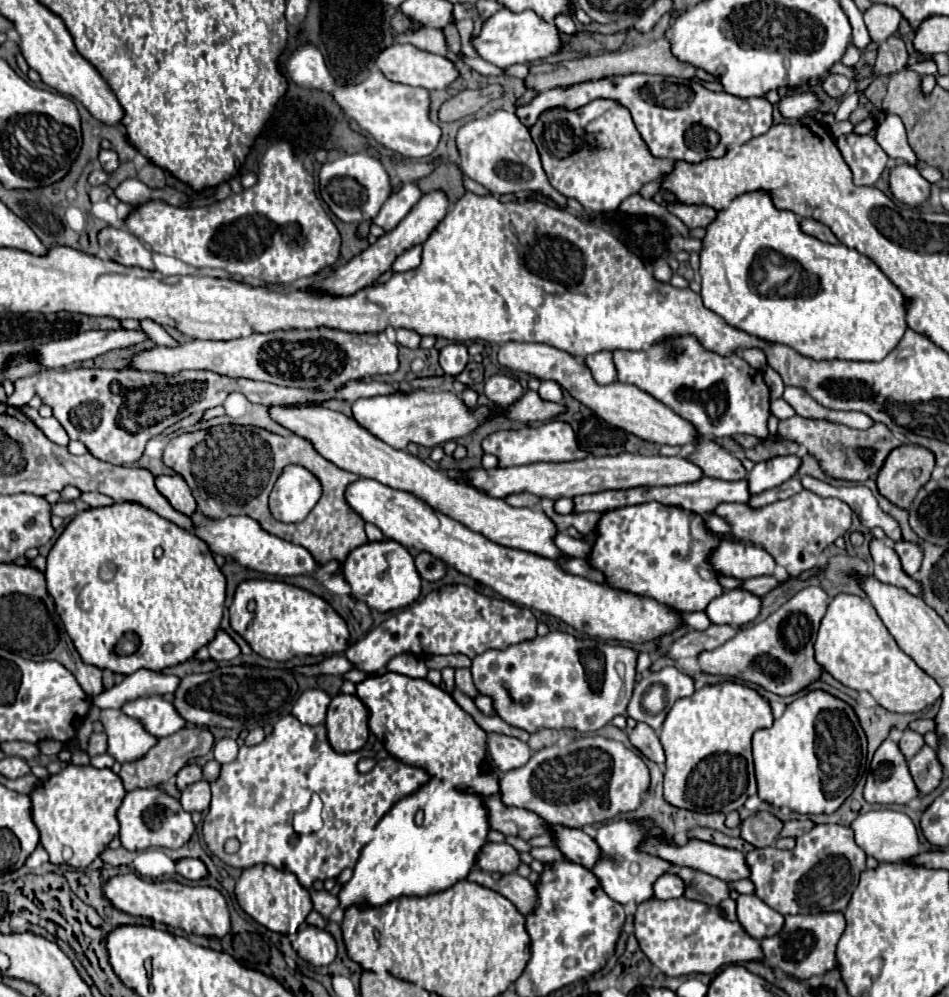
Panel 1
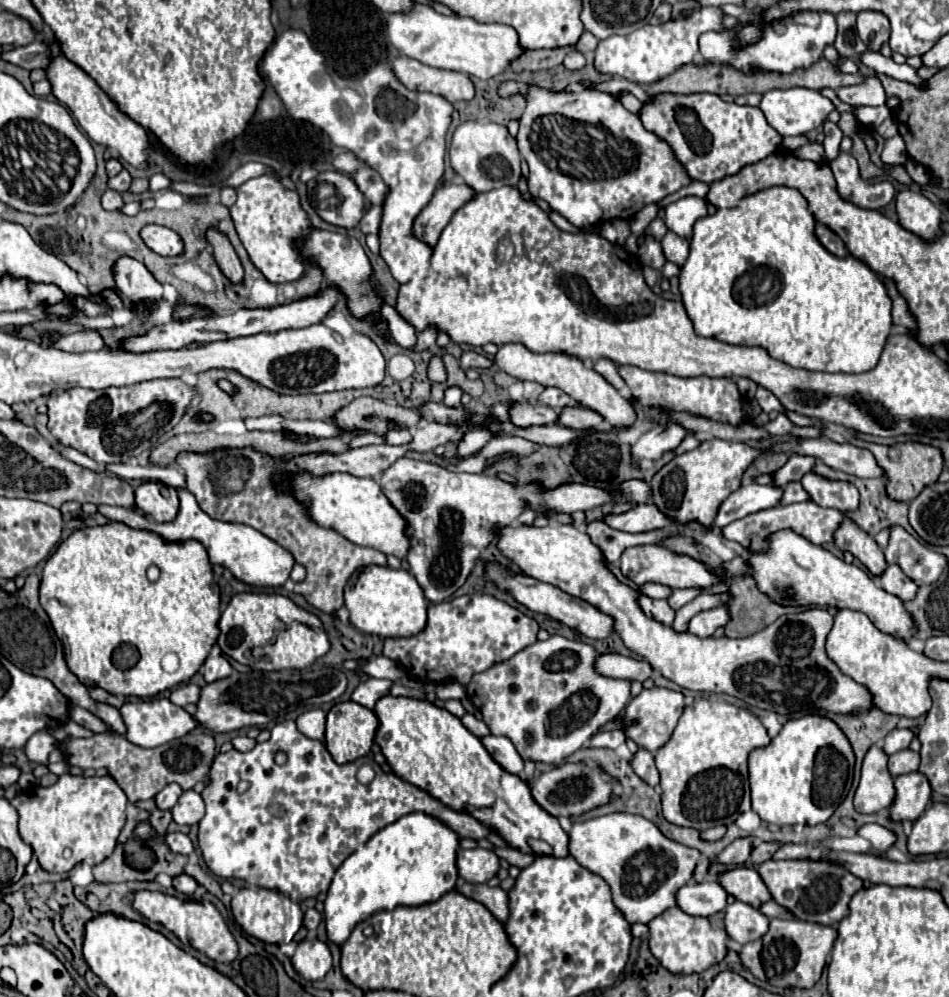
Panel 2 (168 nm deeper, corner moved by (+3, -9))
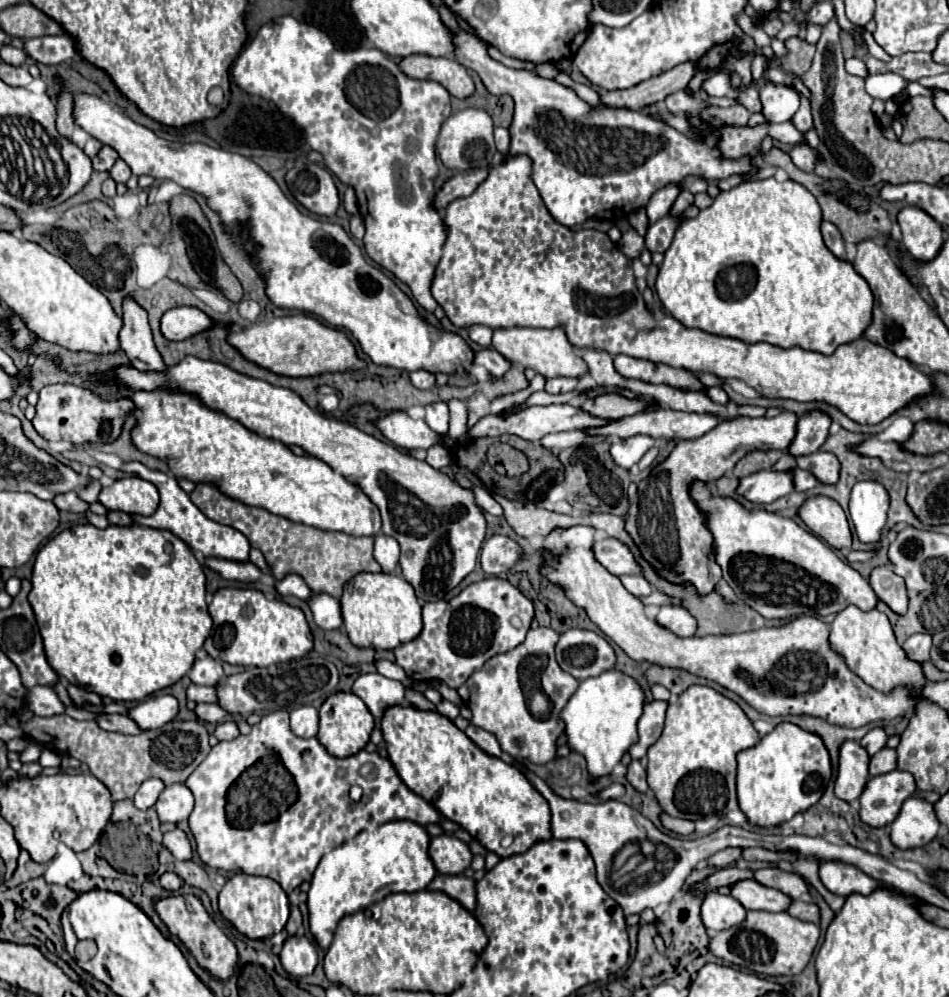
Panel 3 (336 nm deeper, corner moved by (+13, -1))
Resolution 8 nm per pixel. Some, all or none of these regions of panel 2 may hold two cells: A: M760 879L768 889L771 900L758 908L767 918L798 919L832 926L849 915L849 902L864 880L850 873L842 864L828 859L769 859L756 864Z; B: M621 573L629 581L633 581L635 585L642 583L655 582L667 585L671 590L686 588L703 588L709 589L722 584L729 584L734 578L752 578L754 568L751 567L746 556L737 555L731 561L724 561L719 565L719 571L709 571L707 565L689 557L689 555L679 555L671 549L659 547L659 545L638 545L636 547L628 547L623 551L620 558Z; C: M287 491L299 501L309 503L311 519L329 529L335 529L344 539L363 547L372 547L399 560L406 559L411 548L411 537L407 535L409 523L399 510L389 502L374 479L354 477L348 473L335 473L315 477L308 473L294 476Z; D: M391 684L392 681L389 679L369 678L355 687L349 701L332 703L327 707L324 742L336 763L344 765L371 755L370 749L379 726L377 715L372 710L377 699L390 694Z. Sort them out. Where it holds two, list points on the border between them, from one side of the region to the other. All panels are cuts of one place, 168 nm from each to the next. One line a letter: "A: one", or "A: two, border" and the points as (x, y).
A: two, border (771, 900), (788, 910), (794, 917)
B: one
C: one
D: two, border (350, 700), (367, 706), (371, 710)

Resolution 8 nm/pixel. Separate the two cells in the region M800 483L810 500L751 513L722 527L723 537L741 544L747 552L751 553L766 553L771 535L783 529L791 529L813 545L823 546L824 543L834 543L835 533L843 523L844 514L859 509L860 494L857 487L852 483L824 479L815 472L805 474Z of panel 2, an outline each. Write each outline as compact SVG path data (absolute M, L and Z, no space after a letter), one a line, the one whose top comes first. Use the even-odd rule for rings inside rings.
M815 472L805 474L800 483L808 493L810 501L819 507L839 510L844 514L859 509L860 494L852 483L824 479Z
M808 500L751 513L751 515L728 523L722 527L722 532L725 539L741 544L747 552L766 553L771 535L783 529L791 529L797 535L805 537L813 545L823 546L824 543L834 543L835 533L841 527L843 520L844 513L842 511L819 507L813 501Z

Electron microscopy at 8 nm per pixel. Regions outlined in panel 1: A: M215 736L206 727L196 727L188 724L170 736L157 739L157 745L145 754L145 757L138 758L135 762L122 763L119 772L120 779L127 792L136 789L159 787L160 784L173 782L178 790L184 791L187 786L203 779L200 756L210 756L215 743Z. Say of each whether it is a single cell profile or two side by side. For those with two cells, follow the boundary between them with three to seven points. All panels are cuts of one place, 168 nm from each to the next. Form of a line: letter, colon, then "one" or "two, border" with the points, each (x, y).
A: two, border (197, 761), (191, 760), (184, 765), (174, 775), (173, 780)

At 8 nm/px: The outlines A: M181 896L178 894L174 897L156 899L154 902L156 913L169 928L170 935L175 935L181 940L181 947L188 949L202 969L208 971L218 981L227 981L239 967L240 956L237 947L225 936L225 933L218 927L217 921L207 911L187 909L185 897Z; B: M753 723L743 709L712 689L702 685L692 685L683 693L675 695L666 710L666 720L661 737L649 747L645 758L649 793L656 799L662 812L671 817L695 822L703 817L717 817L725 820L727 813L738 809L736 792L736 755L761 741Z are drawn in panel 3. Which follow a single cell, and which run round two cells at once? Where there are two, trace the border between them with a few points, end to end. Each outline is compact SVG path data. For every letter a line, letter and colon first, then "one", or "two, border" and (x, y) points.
A: one
B: one

